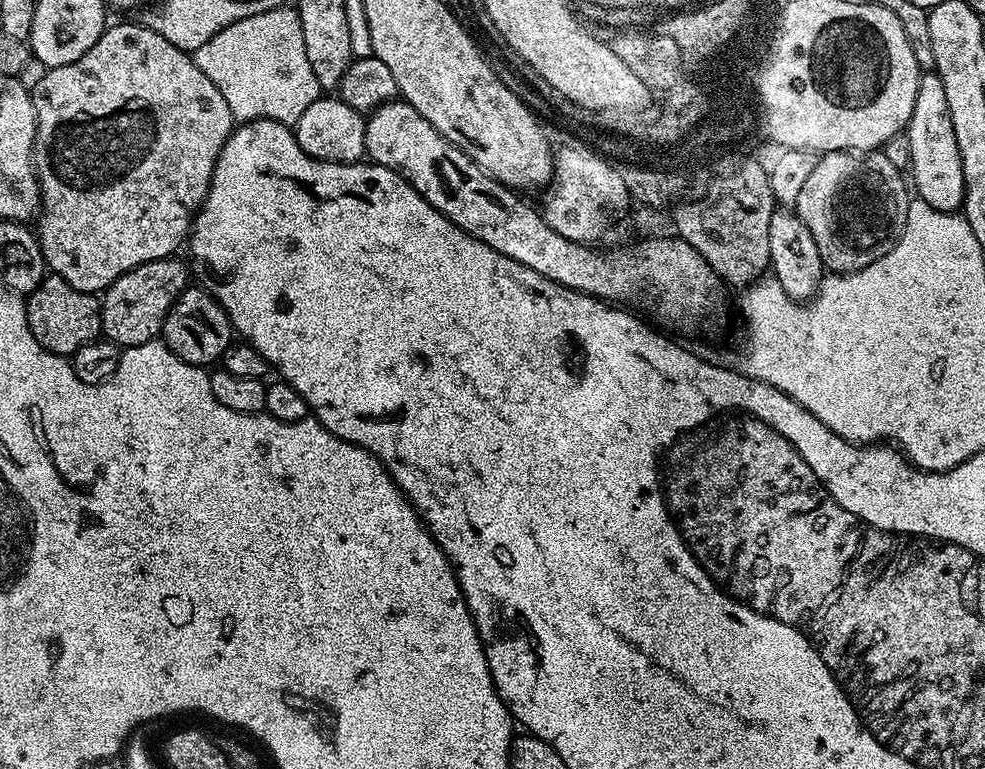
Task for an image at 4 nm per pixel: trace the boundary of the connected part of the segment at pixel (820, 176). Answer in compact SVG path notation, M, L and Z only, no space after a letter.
M843 148L837 152L823 153L819 157L817 166L807 175L798 193L794 211L802 218L802 222L806 222L810 234L814 234L818 254L822 254L822 262L829 273L859 272L870 261L885 256L898 242L900 231L906 226L906 210L910 199L909 185L906 180L904 185L900 176L903 176L901 169L896 168L882 150L849 152Z

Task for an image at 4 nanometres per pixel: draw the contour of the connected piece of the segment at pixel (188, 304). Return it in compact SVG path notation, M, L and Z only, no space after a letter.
M190 286L174 302L162 333L164 345L182 362L209 366L221 359L234 342L234 329L226 310L211 296L203 286Z

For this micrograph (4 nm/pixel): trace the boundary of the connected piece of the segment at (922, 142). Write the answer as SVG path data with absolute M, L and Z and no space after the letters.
M928 70L918 82L918 95L914 98L914 112L906 129L910 142L910 173L914 192L934 210L956 212L964 202L962 154L958 154L958 138L954 138L954 122L950 122L950 106L946 106L946 89L935 70Z

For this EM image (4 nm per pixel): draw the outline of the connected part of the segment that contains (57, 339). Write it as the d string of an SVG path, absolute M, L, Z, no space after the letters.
M55 274L45 275L44 281L27 293L28 325L46 350L68 358L82 346L101 335L100 300L91 292L74 290L70 282Z

